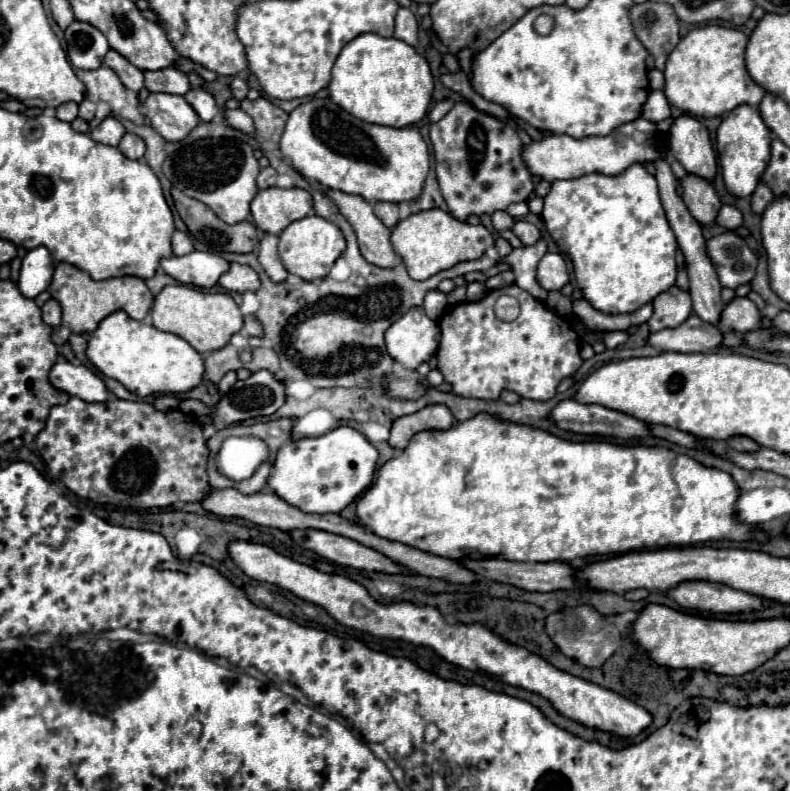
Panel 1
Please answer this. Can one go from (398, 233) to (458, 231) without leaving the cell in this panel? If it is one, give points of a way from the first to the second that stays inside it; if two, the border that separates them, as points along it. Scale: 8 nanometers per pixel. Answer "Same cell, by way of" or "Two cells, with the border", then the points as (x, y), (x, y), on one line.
Same cell, by way of (425, 244)

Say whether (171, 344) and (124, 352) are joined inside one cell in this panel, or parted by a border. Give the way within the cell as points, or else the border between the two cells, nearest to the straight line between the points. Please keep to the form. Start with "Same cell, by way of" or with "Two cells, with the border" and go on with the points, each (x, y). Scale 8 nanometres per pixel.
Same cell, by way of (159, 349), (135, 353)

